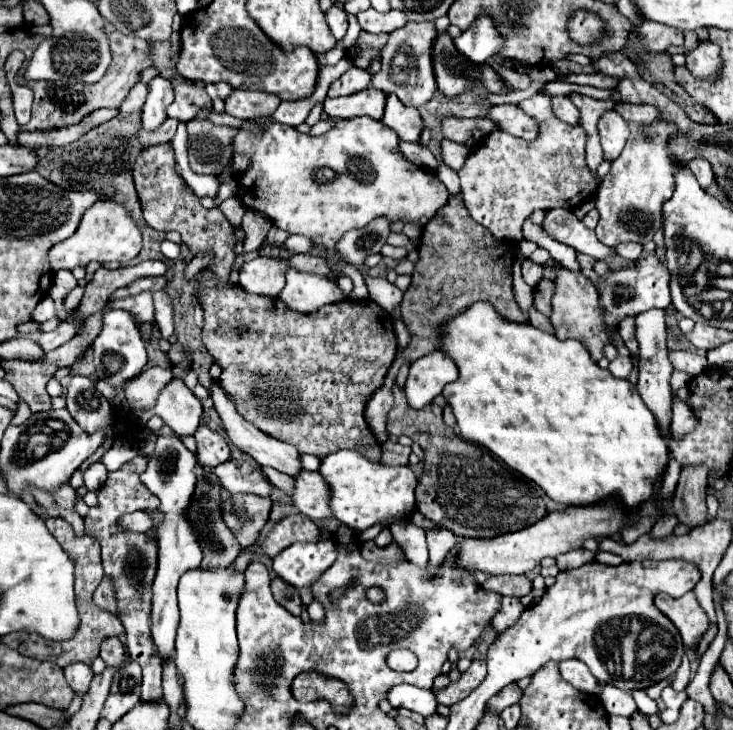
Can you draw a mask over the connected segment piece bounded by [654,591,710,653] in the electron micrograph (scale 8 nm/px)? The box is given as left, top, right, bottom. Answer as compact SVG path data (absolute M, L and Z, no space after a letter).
M690 591L682 595L680 599L674 599L670 595L656 595L654 603L676 625L676 629L682 635L684 645L696 653L698 643L702 641L704 633L710 627L710 621L704 609L698 605L694 593Z

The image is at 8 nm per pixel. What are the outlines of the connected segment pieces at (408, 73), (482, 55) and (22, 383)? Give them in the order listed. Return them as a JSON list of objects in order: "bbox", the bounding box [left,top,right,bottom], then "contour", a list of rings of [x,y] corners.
[{"bbox":[372,21,438,107],"contour":[[[408,21],[402,29],[390,33],[390,39],[382,49],[382,67],[378,73],[372,75],[372,87],[386,93],[394,93],[404,105],[410,107],[420,107],[428,103],[436,91],[434,67],[430,59],[434,37],[438,37],[438,29],[432,21]]]},{"bbox":[454,17,502,65],"contour":[[[480,17],[472,27],[454,39],[458,53],[462,53],[472,65],[482,65],[488,57],[494,57],[502,47],[502,37],[498,35],[494,21],[490,17]]]},{"bbox":[2,305,110,413],"contour":[[[106,305],[102,311],[90,315],[90,317],[86,319],[82,331],[80,331],[78,335],[74,335],[74,339],[70,339],[66,345],[62,345],[62,347],[50,351],[42,361],[2,361],[2,369],[6,371],[6,381],[16,389],[16,393],[20,395],[20,399],[24,399],[24,401],[30,405],[32,413],[48,411],[48,409],[50,409],[50,395],[46,393],[46,383],[50,381],[50,377],[54,375],[54,371],[56,371],[58,367],[62,367],[62,365],[72,365],[72,363],[76,361],[76,357],[94,341],[94,337],[96,337],[96,335],[100,333],[100,329],[102,329],[102,313],[104,313],[106,309],[110,309],[110,307]]]}]

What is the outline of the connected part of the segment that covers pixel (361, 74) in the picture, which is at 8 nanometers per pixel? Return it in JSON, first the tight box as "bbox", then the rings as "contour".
{"bbox":[328,67,370,97],"contour":[[[350,67],[340,79],[336,79],[330,89],[328,89],[328,97],[344,97],[344,95],[352,95],[358,93],[362,89],[370,87],[370,73],[358,67]]]}

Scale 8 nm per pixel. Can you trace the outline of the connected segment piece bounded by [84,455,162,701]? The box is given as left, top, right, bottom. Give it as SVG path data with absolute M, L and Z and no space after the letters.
M136 455L124 463L118 471L108 473L106 485L98 489L98 505L90 507L84 521L86 533L96 537L102 545L102 565L104 573L114 581L114 595L118 603L118 617L126 627L126 647L130 659L138 661L142 667L142 701L162 699L162 657L154 649L150 637L150 601L152 601L152 581L158 567L158 545L148 533L122 531L118 519L124 513L134 513L138 509L156 509L158 497L154 497L140 481L140 473L146 469L146 457Z

